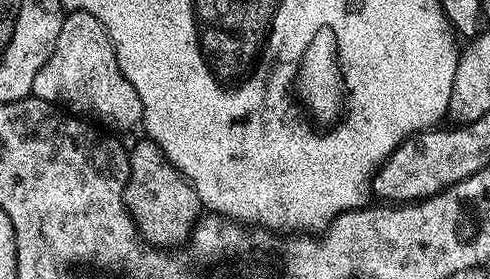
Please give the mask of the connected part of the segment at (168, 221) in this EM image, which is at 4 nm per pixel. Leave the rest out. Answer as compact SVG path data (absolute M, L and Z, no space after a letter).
M141 137L129 151L129 185L125 203L137 223L138 232L155 245L179 245L197 226L203 208L193 186L171 165L154 139Z

